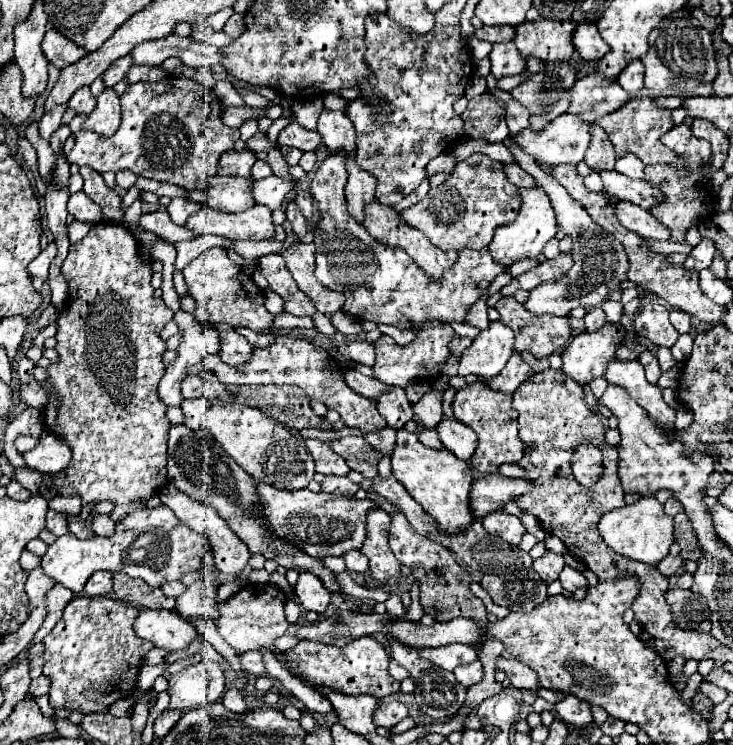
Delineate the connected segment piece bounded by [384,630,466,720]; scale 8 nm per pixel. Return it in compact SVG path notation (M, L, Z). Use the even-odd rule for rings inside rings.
M386 630L384 634L386 634L388 642L390 642L392 658L394 658L400 666L404 666L404 668L410 672L410 678L414 680L414 686L416 686L414 698L416 698L416 704L420 706L420 710L422 710L426 716L434 718L434 720L452 718L452 716L458 712L458 708L464 704L464 700L466 700L466 688L454 678L454 672L446 672L446 670L442 670L442 668L426 662L426 660L418 660L418 652L416 652L414 648L408 648L408 646L402 646L400 642L396 642L396 640L390 636L388 630Z

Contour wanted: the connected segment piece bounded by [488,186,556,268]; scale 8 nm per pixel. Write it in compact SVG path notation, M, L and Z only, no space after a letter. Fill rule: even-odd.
M536 186L534 190L520 190L520 198L522 198L522 206L518 218L508 226L500 226L494 234L494 240L488 246L492 258L496 262L502 262L502 266L506 268L518 260L536 258L544 250L546 242L556 236L556 214L552 210L548 194L540 186Z

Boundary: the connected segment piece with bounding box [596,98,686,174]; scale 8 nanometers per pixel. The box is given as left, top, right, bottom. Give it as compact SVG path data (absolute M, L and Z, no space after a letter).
M632 98L632 100L626 102L626 106L620 106L618 110L614 110L614 112L598 118L596 124L600 124L606 130L608 138L614 142L616 156L632 152L644 164L672 164L672 166L678 168L680 174L686 174L682 160L672 150L668 150L666 146L662 146L662 142L660 142L660 136L674 126L674 122L670 118L670 110L658 108L652 102L652 98Z

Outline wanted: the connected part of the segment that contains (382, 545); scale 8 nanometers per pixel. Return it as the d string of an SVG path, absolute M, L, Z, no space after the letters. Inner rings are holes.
M378 508L366 514L366 540L360 552L370 562L370 574L378 582L388 582L392 576L400 576L402 564L396 560L388 546L390 516Z

